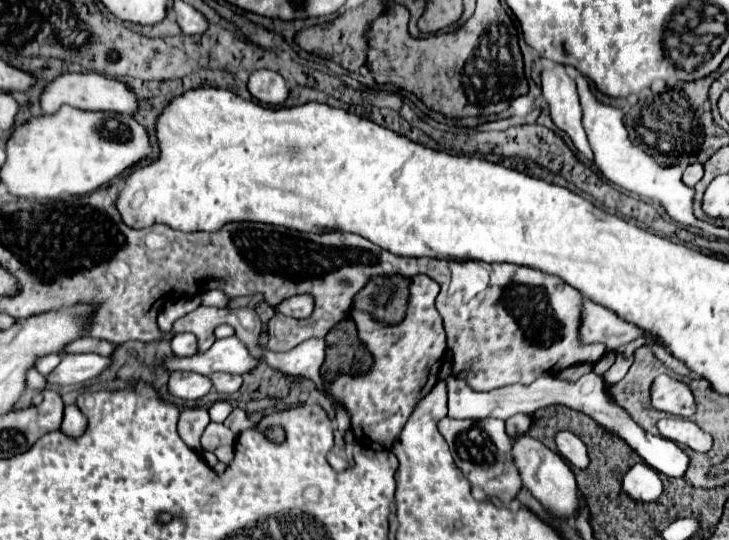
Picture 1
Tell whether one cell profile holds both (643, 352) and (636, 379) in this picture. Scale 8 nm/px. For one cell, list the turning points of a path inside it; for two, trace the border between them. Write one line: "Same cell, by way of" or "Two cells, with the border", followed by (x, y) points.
Same cell, by way of (642, 366)

